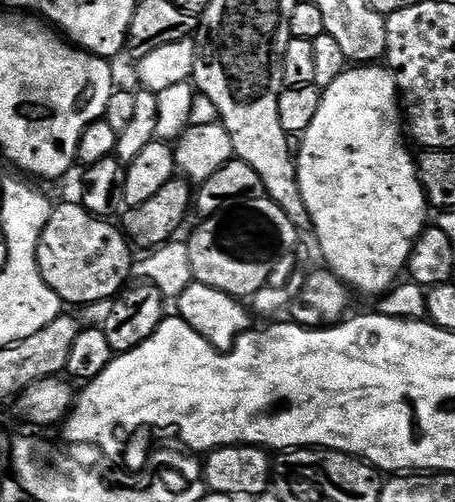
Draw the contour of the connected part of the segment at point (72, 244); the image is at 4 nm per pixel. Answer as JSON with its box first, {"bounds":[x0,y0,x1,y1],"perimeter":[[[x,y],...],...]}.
{"bounds":[38,203,134,306],"perimeter":[[[79,203],[57,204],[53,208],[50,223],[46,223],[46,231],[42,231],[42,239],[38,243],[38,267],[42,271],[42,279],[46,279],[48,286],[59,295],[65,306],[111,302],[129,284],[128,276],[131,278],[134,273],[134,249],[123,228],[119,224],[112,224],[116,223],[103,217],[95,217]]]}

